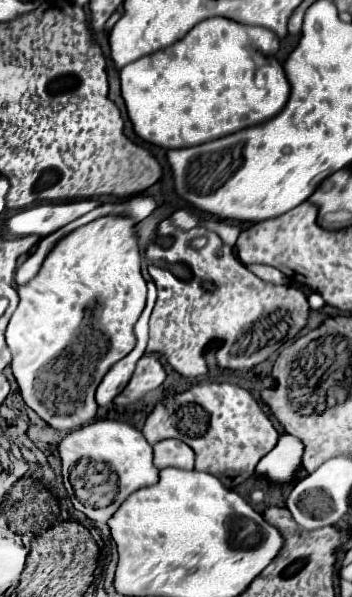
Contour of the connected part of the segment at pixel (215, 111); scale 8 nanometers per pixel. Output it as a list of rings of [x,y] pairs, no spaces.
[[[208,18],[198,22],[176,44],[144,56],[120,72],[122,98],[134,132],[162,148],[190,148],[210,140],[224,138],[238,130],[262,124],[282,112],[290,98],[290,84],[280,62],[274,62],[278,38],[274,32],[260,26],[242,26],[226,18]]]

